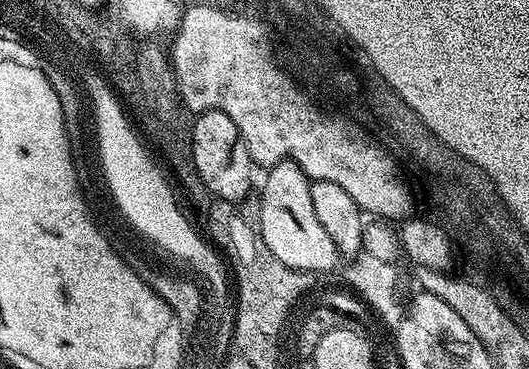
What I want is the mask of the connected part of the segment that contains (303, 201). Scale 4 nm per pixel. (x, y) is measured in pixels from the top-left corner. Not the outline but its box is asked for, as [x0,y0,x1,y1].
[260,156,328,271]

